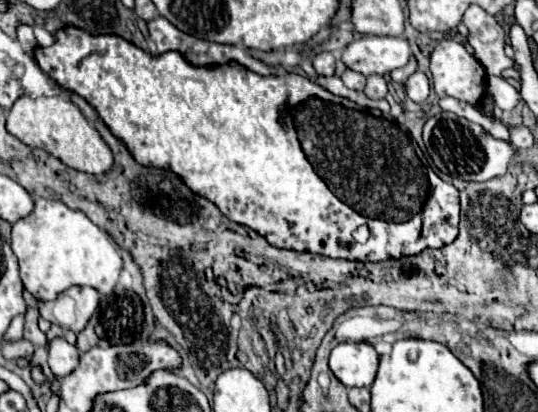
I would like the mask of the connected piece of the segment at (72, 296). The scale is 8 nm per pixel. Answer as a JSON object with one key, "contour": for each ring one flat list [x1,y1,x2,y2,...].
{"contour":[[71,287,63,291,55,301,39,301,39,313,53,325,79,333,85,329,97,305,99,305,99,295,95,289]]}

